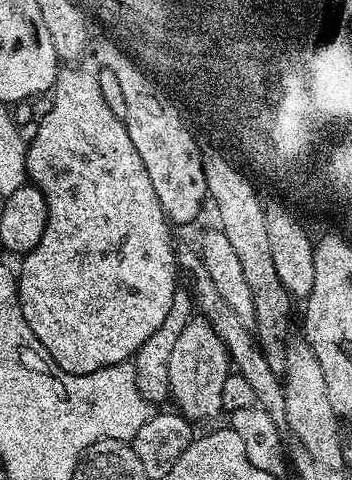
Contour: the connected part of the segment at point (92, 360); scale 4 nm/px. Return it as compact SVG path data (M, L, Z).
M84 66L64 67L55 79L52 100L53 110L35 124L35 137L27 144L27 178L41 190L41 194L45 194L49 218L45 222L45 234L41 234L41 242L37 242L37 246L33 246L33 250L22 257L23 265L17 268L19 305L29 330L33 330L33 334L41 342L52 365L60 372L68 372L70 376L80 376L93 374L105 366L128 363L135 351L143 345L145 338L149 338L149 334L153 334L153 330L157 330L157 326L165 322L165 314L169 314L177 291L175 248L171 245L172 229L168 218L161 210L161 202L157 202L157 190L153 190L153 182L149 182L149 174L141 162L141 154L137 154L129 138L126 123L110 110L87 69Z

